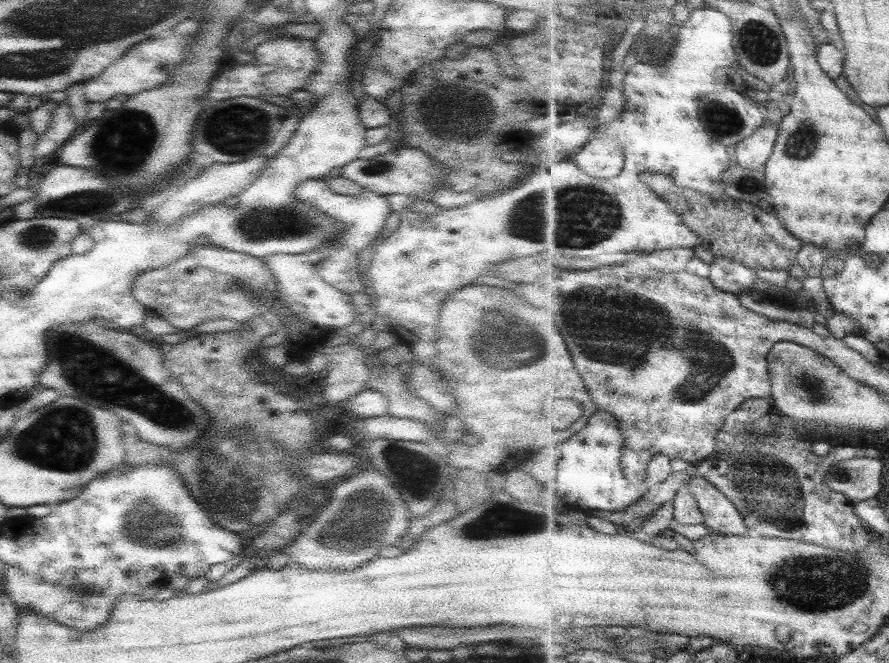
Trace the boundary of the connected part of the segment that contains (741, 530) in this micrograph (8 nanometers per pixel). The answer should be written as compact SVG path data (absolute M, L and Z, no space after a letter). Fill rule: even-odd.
M696 476L691 478L686 485L691 494L694 494L704 514L703 525L711 534L743 536L752 533L746 525L742 511L707 479Z

